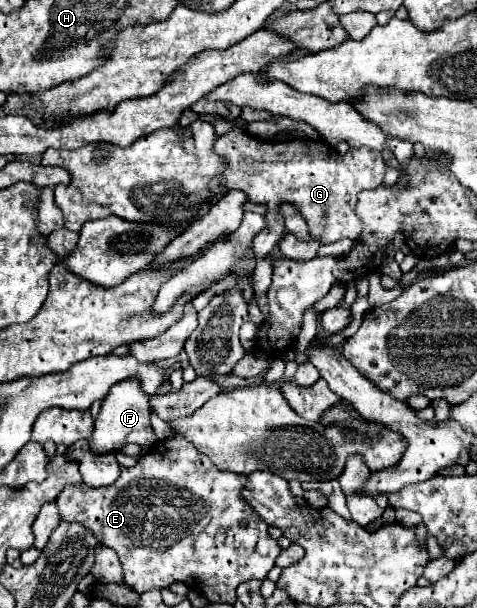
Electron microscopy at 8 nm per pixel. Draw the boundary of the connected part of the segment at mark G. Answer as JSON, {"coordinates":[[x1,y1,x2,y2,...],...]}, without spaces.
{"coordinates":[[232,128,228,134,220,136,214,144,214,152,222,156,226,162,226,172,222,170,222,178,214,178,210,182,210,192,214,192,214,200,218,200,224,192,244,190,250,196,264,198,268,206,265,214,268,226,253,239,252,248,256,254,256,270,252,274,254,298,258,308,266,314,266,292,272,278,272,264,268,260,268,252,278,246,282,238,282,216,278,206,282,202,294,204,300,214,306,218,310,234,318,236,322,244,336,242,340,238,356,240,362,228,360,218,356,216,356,196,362,190,378,188,384,180,386,164,382,154,374,154,374,150,354,150,348,154,336,154,334,148,320,140,288,140,288,142,262,142,254,136,248,136,240,128]]}

